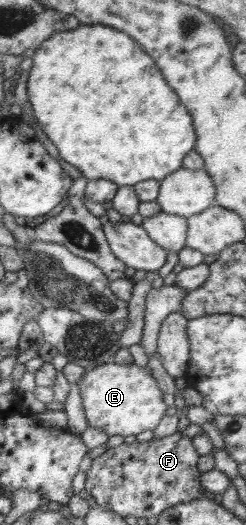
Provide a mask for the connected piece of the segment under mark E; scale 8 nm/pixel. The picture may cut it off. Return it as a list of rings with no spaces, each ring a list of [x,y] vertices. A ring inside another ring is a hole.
[[[114,361],[100,364],[78,381],[82,392],[84,415],[88,425],[100,428],[111,435],[138,435],[148,429],[153,430],[166,416],[168,406],[162,400],[162,390],[150,371],[135,363],[120,365]]]

